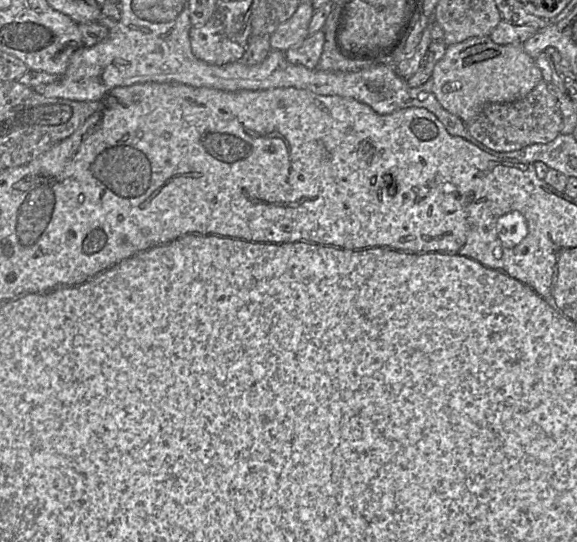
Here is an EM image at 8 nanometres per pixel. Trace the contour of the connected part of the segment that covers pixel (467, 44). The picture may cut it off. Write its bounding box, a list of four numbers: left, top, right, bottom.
[430,37,543,124]

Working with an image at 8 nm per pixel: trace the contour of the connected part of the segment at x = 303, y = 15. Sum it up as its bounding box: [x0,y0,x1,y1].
[270,2,313,52]

